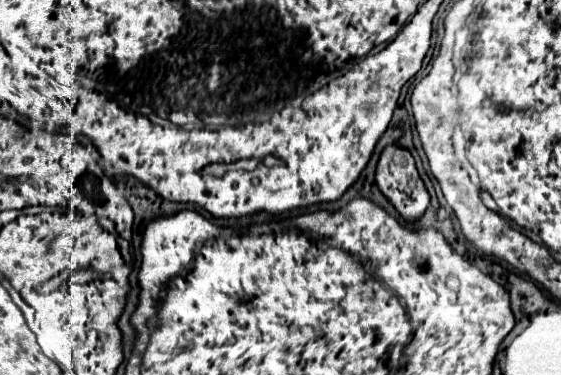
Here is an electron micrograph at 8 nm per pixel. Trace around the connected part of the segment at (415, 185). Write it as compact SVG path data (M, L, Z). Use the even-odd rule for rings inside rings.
M390 145L390 147L386 147L382 151L378 167L376 167L376 185L384 193L384 197L394 205L394 209L400 213L400 217L404 221L408 221L408 223L418 221L426 213L426 209L430 205L430 195L428 195L418 171L416 171L414 157L410 155L408 149Z

